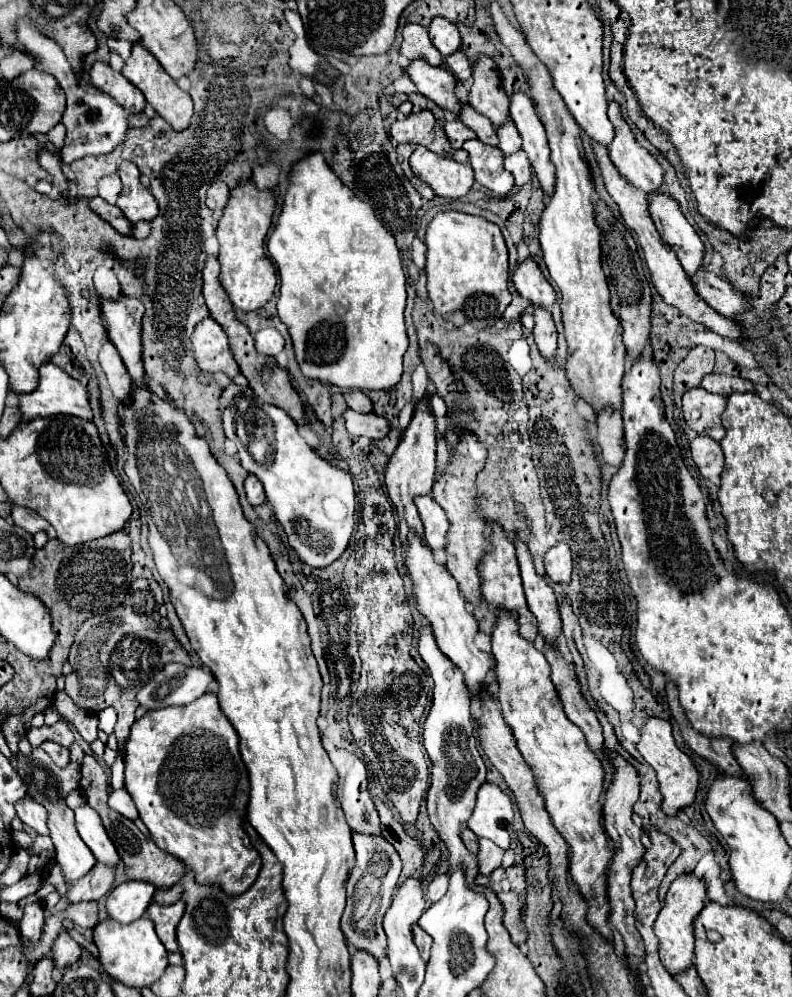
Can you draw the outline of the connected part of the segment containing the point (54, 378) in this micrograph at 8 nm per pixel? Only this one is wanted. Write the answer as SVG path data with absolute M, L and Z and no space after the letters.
M51 362L43 364L37 390L27 396L19 396L19 400L21 400L19 408L21 408L21 414L25 420L47 418L47 416L55 416L55 414L67 414L67 416L77 416L83 420L93 420L93 410L89 406L89 394L85 390L85 386L81 386L63 368L59 368L57 364L51 364Z

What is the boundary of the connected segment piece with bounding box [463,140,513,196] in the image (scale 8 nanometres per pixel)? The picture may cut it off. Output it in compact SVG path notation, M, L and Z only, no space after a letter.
M467 140L463 150L469 152L469 164L475 170L475 180L497 196L507 196L513 188L513 176L503 168L503 152L497 146L487 146L481 140Z

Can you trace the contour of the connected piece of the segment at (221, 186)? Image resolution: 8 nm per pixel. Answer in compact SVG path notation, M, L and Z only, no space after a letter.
M215 182L209 190L207 190L207 206L211 210L223 210L225 204L229 200L229 188L225 182Z

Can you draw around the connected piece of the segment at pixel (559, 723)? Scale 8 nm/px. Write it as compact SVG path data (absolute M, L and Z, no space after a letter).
M499 612L497 626L491 636L491 646L497 660L497 700L503 720L511 722L515 718L515 724L509 728L517 738L517 748L535 772L539 792L545 798L545 808L555 828L573 850L569 874L589 904L587 920L603 938L613 942L613 932L607 924L611 912L607 898L607 870L613 858L613 846L603 828L603 764L587 746L583 732L571 724L571 720L567 720L563 704L551 682L549 662L531 642L519 634L519 624L509 612Z

